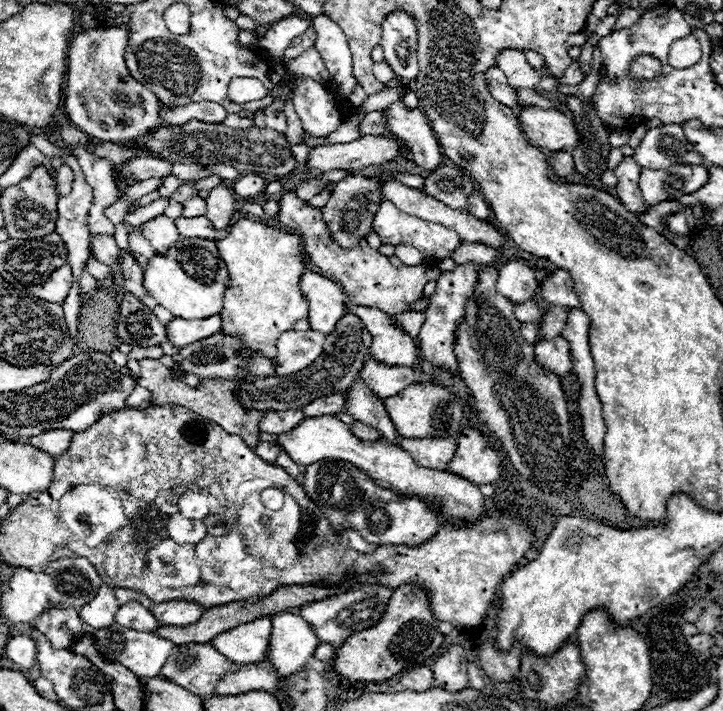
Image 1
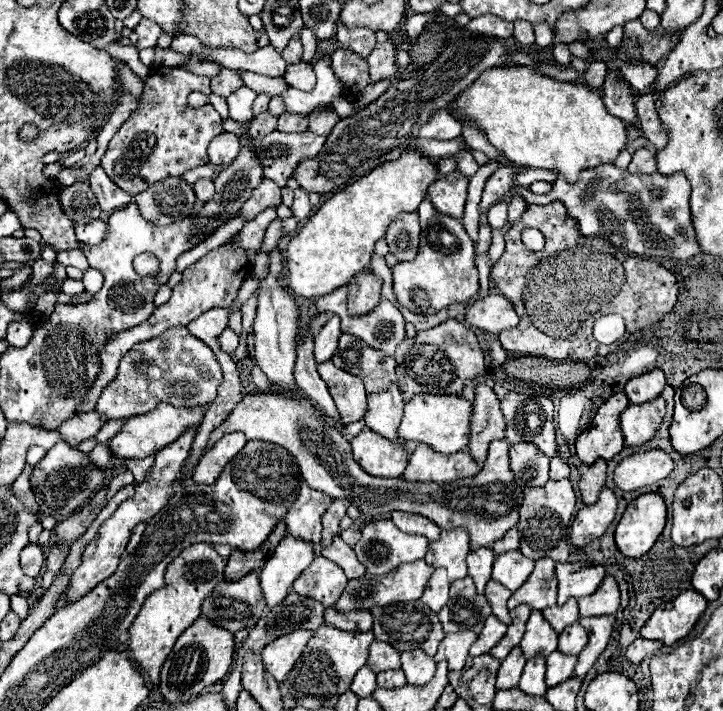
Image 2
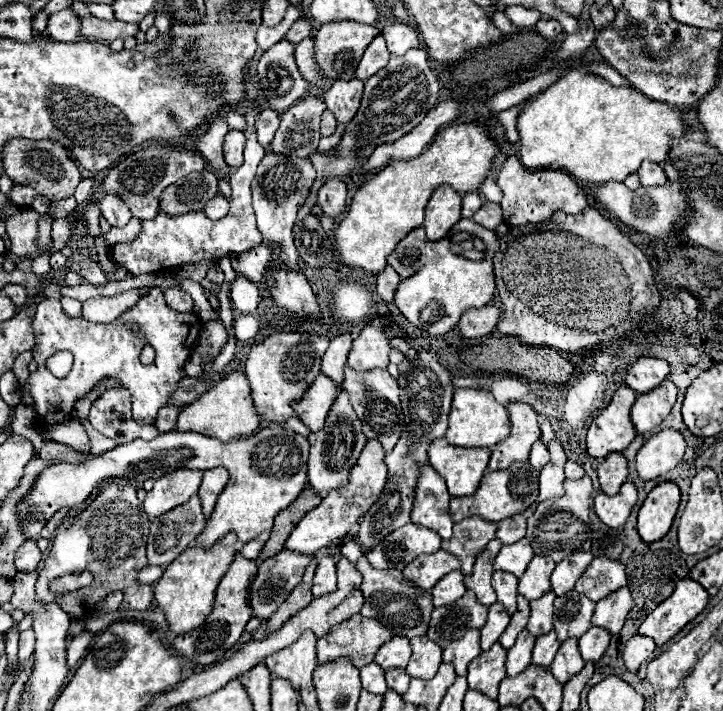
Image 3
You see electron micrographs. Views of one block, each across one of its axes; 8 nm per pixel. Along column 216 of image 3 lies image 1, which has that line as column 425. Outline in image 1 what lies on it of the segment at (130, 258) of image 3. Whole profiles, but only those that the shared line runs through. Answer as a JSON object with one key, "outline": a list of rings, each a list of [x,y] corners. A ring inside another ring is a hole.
{"outline":[[[390,200],[380,202],[380,208],[378,208],[376,216],[374,216],[372,228],[378,232],[382,244],[392,244],[392,246],[410,244],[416,250],[420,250],[426,260],[444,260],[460,244],[460,238],[458,238],[458,234],[454,230],[450,230],[450,228],[446,228],[442,224],[436,224],[436,222],[428,222],[428,220],[404,214]]]}

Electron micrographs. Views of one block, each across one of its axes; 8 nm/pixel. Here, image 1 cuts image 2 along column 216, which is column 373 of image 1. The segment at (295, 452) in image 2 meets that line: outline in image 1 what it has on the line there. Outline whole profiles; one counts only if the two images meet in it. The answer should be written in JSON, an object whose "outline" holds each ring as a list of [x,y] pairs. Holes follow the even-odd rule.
{"outline":[[[358,420],[352,424],[352,430],[354,430],[354,434],[358,434],[358,438],[362,438],[362,440],[378,440],[378,436],[380,436],[380,432],[378,432],[376,428],[366,426],[366,424],[358,422]]]}

